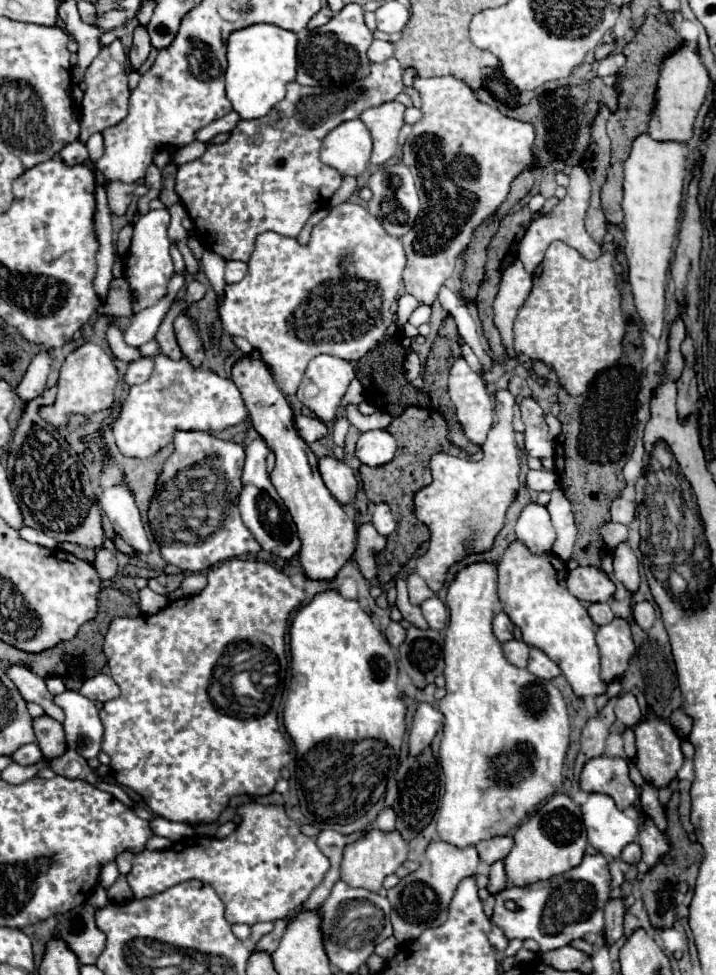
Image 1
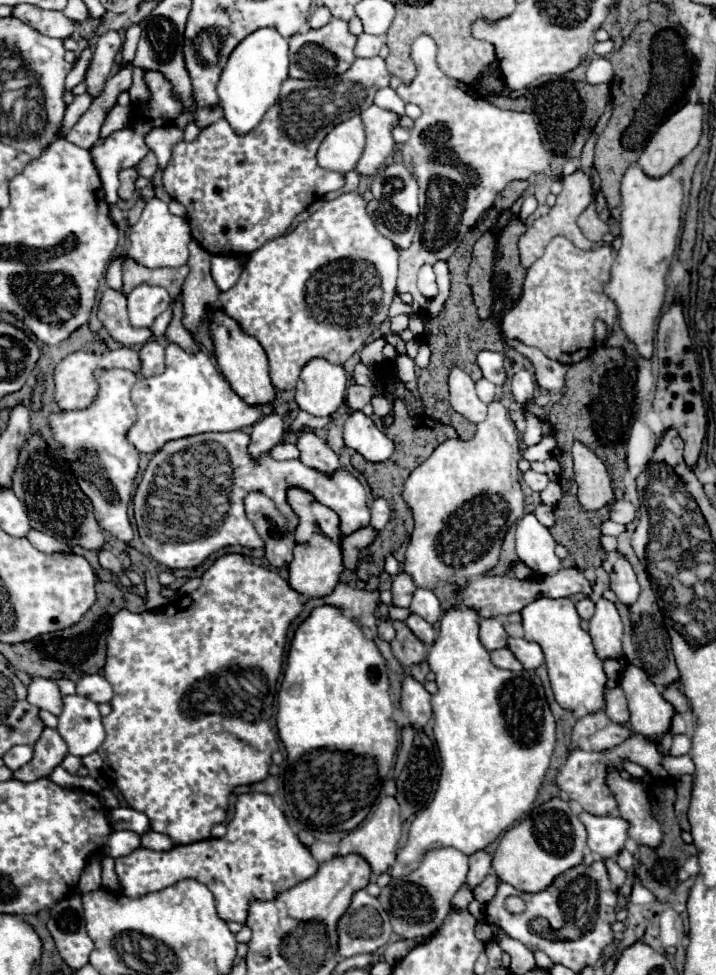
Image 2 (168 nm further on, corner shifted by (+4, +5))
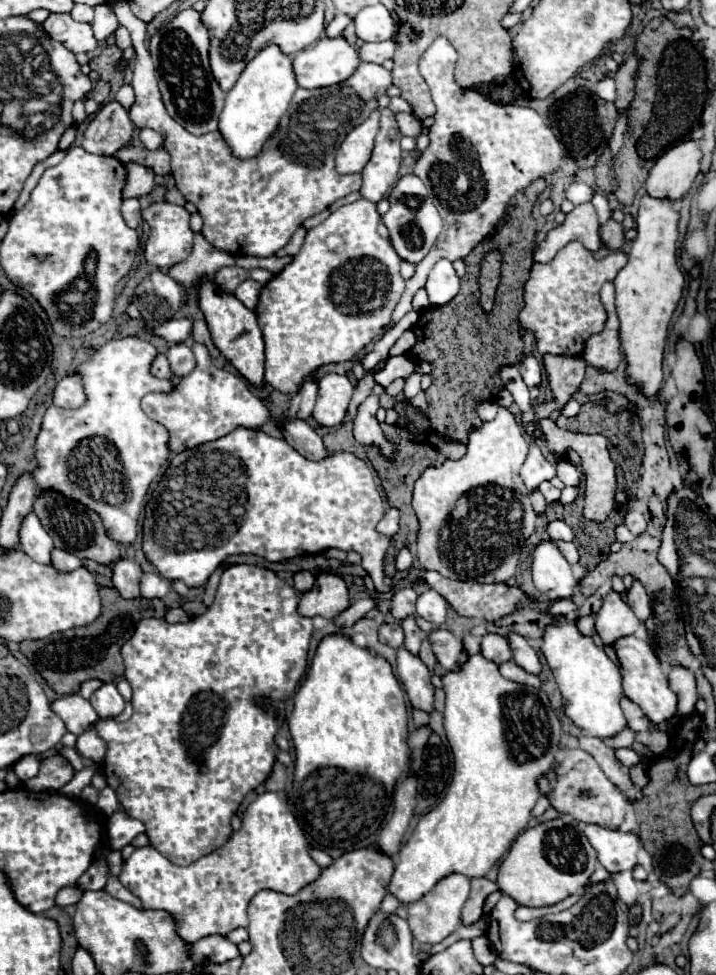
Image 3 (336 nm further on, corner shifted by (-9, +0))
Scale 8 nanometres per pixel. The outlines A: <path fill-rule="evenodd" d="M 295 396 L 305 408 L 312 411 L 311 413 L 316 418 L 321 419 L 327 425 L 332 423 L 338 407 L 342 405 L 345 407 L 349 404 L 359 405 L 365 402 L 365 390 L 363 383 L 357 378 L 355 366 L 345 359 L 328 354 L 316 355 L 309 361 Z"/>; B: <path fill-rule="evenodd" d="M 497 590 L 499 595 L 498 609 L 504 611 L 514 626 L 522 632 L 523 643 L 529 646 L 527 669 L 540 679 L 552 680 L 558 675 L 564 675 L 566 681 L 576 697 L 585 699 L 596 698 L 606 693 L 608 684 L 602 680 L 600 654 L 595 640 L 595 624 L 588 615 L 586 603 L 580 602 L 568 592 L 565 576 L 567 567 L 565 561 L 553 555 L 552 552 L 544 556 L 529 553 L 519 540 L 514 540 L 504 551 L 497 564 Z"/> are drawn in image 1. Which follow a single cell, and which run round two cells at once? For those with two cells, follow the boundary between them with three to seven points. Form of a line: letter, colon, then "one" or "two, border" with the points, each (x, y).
A: two, border (356, 378), (348, 385), (347, 391), (342, 398), (342, 404)
B: two, border (529, 646), (539, 648), (557, 666), (561, 673)

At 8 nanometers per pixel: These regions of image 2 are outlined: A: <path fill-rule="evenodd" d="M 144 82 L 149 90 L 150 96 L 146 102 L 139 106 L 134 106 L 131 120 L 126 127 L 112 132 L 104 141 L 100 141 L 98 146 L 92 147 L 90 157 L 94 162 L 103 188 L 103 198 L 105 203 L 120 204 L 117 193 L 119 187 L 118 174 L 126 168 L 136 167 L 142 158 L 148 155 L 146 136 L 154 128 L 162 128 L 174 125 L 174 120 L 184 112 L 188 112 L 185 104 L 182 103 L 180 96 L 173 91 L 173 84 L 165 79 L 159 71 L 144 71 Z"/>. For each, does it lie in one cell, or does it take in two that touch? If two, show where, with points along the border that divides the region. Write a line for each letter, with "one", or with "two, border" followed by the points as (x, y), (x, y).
A: one

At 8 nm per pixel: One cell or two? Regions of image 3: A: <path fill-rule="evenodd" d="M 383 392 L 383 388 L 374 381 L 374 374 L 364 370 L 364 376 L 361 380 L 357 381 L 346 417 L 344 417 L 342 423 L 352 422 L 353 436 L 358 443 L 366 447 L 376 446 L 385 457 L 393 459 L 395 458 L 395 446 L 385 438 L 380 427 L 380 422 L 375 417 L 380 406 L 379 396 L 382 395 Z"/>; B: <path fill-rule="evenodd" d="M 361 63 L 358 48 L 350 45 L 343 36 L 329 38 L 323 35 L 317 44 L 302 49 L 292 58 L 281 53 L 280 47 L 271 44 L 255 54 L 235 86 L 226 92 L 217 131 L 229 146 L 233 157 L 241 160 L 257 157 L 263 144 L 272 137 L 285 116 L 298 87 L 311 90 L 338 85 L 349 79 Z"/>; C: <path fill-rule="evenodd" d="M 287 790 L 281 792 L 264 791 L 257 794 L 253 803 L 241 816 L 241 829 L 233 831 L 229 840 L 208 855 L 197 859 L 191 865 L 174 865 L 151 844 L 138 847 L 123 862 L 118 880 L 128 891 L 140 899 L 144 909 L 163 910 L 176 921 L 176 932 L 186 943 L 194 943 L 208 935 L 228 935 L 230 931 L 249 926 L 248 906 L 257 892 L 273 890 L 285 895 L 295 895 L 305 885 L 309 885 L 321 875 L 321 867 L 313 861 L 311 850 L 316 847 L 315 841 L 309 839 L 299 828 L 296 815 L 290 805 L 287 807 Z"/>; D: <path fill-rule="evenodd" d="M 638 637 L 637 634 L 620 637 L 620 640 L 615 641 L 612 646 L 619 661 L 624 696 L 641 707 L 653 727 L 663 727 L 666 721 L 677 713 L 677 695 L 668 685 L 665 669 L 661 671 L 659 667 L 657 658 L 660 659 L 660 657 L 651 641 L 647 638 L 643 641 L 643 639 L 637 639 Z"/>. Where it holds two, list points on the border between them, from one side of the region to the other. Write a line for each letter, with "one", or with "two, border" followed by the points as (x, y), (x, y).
A: two, border (375, 383), (370, 393), (356, 407), (351, 419), (352, 421)
B: two, border (292, 58), (292, 72), (298, 86)
C: one
D: one

